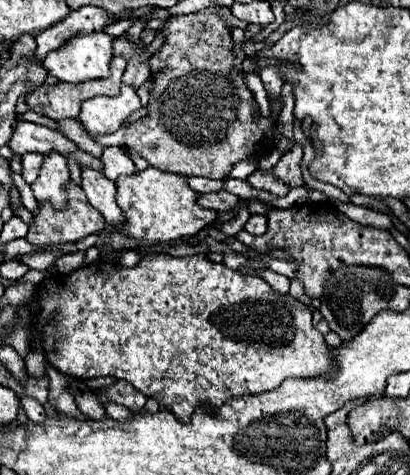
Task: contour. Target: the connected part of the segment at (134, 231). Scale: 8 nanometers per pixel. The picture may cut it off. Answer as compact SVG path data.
M147 167L145 171L139 171L135 175L119 177L117 179L117 203L121 205L121 209L125 209L125 219L127 219L123 233L129 237L145 239L145 241L153 241L153 243L155 241L173 241L173 239L181 239L181 237L193 237L203 227L217 221L217 211L197 205L197 197L199 197L197 191L193 191L187 185L187 179L177 173L165 173L165 171Z

